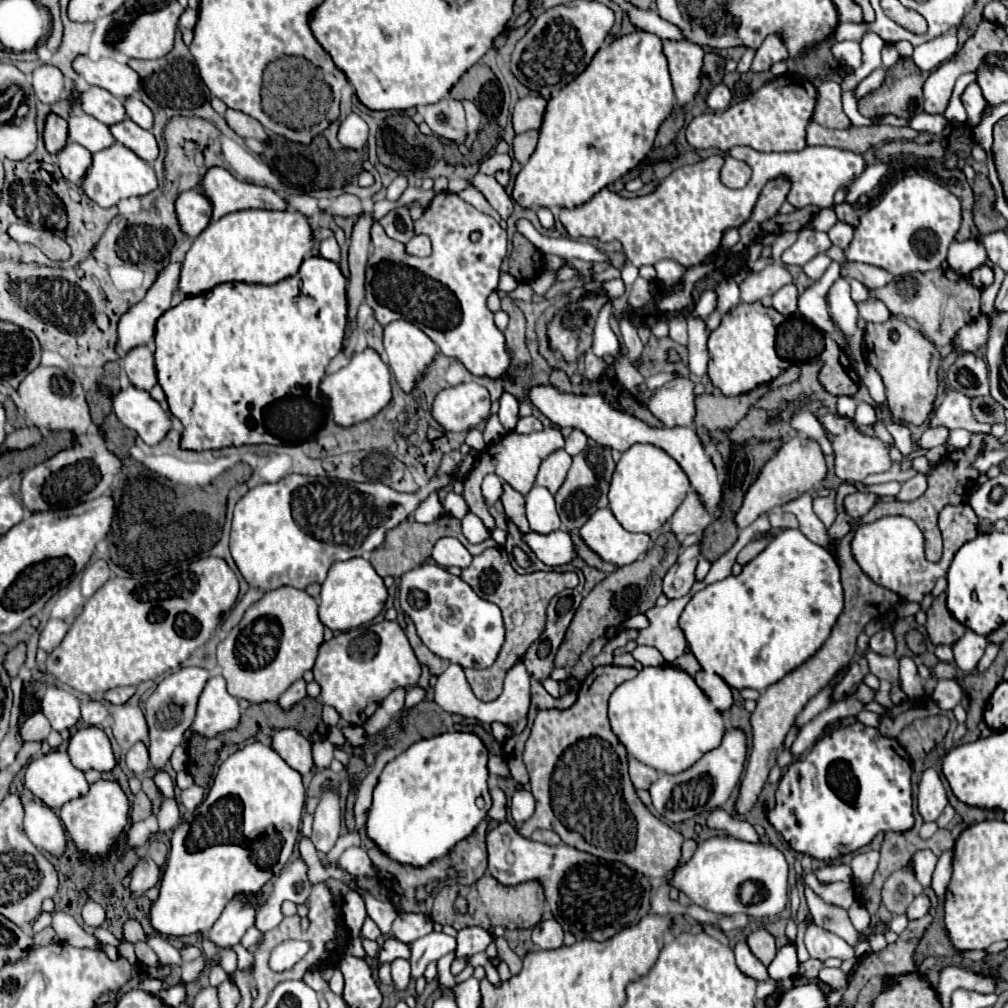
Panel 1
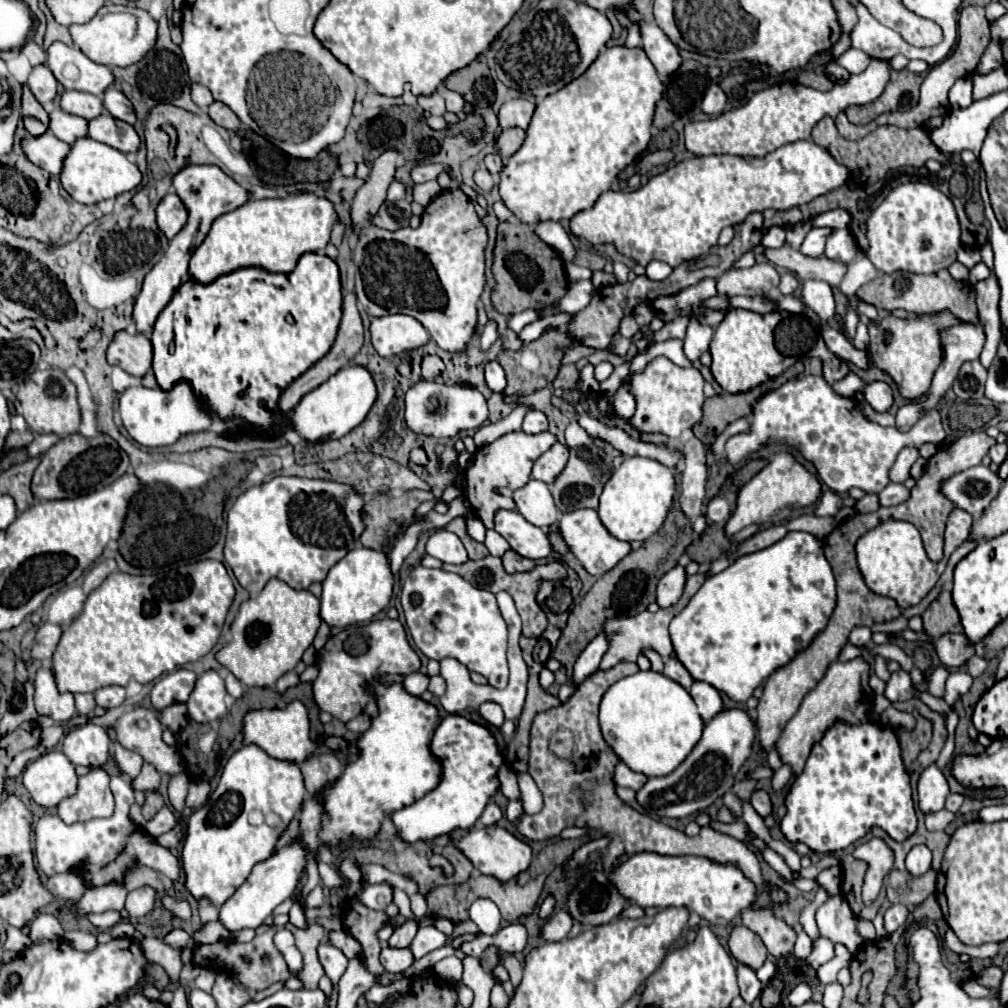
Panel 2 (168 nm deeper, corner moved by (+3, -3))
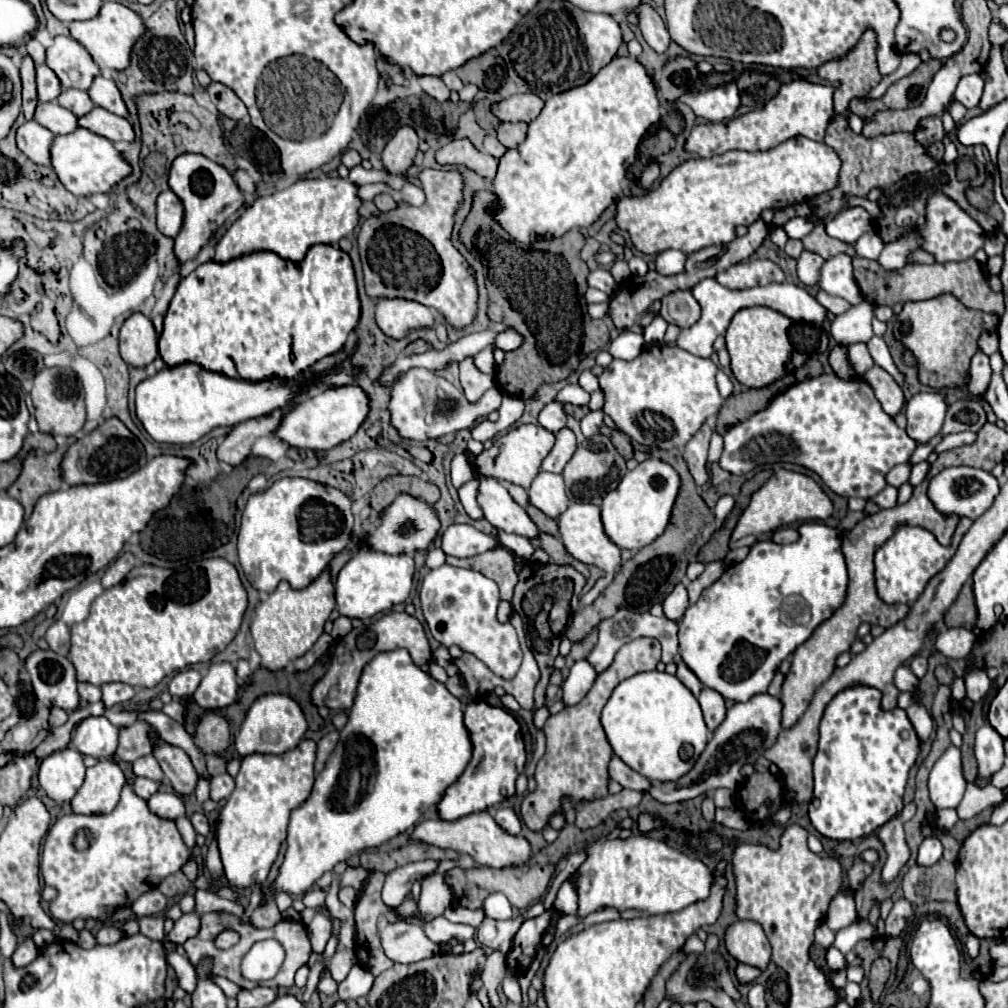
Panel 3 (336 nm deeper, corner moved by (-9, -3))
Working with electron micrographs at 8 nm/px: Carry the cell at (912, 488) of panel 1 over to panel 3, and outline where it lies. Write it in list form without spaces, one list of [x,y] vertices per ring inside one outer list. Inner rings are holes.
[[[886,486],[880,494],[876,494],[872,498],[880,508],[894,508],[898,504],[898,488],[894,486]]]

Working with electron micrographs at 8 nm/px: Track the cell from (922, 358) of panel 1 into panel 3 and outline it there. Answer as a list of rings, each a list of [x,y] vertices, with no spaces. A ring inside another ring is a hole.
[[[944,294],[932,300],[906,302],[894,322],[894,338],[914,354],[918,366],[918,380],[924,386],[932,386],[932,388],[938,382],[938,390],[942,390],[942,388],[956,386],[958,378],[960,378],[960,386],[966,386],[968,364],[978,348],[976,340],[984,332],[984,328],[992,330],[994,324],[996,318],[992,320],[992,316],[986,316],[984,312],[970,310],[962,306],[954,296]]]

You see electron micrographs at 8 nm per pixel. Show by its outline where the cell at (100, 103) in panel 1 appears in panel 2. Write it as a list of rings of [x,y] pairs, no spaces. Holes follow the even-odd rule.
[[[66,90],[60,94],[60,108],[68,114],[82,116],[86,120],[92,120],[104,112],[104,106],[98,96],[78,90]]]

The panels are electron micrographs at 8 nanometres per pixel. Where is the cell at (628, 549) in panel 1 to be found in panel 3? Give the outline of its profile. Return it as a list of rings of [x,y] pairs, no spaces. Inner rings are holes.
[[[570,504],[568,510],[560,516],[560,538],[568,550],[568,554],[572,554],[576,560],[584,562],[584,564],[594,564],[600,570],[604,570],[606,574],[614,576],[616,570],[620,568],[622,562],[622,550],[604,534],[604,526],[602,526],[602,516],[600,516],[600,508],[594,504]]]

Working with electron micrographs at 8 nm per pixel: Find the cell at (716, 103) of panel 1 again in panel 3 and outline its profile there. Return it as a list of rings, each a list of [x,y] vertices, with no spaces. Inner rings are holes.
[[[724,84],[710,88],[702,94],[690,96],[686,102],[696,116],[702,116],[712,122],[722,122],[734,116],[740,106],[740,94],[736,84]]]

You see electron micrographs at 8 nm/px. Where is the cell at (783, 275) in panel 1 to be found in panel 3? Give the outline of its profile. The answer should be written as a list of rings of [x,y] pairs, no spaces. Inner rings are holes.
[[[744,260],[720,272],[716,280],[726,288],[752,288],[772,282],[784,282],[786,276],[780,266],[770,260]]]

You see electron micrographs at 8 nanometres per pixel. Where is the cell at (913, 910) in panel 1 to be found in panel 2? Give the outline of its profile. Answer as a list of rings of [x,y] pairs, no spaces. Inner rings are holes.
[[[892,904],[886,912],[884,912],[884,928],[886,932],[894,932],[898,930],[900,926],[906,924],[906,916],[908,916],[908,910],[906,906],[900,906],[900,904]]]

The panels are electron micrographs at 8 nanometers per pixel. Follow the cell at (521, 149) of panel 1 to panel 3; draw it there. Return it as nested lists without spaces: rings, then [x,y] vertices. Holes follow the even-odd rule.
[[[502,122],[498,126],[498,140],[506,148],[516,148],[520,142],[524,142],[526,132],[528,132],[528,124],[524,124],[524,122],[516,122],[516,124]]]

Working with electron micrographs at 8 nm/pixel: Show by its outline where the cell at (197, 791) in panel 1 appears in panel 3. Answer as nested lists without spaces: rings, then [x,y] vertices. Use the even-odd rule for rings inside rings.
[[[220,774],[220,776],[212,776],[210,780],[210,800],[220,802],[226,800],[234,790],[234,780],[230,778],[230,774]]]

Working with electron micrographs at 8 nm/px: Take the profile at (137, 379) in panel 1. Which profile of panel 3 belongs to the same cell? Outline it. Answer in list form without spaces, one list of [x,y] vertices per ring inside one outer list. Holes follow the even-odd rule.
[[[132,314],[120,328],[120,356],[134,368],[146,368],[158,358],[158,334],[146,316]]]

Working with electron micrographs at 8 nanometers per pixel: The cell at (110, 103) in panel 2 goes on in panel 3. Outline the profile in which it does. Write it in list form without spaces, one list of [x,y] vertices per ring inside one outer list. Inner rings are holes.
[[[98,76],[94,80],[94,84],[90,86],[88,94],[90,94],[90,98],[96,106],[106,108],[108,112],[118,114],[122,118],[128,118],[128,108],[126,108],[124,100],[122,100],[122,94],[120,94],[120,90],[118,90],[118,86],[112,78]]]

